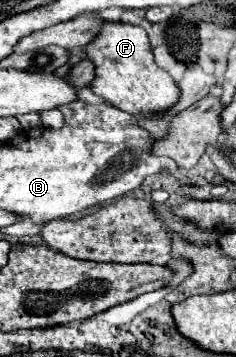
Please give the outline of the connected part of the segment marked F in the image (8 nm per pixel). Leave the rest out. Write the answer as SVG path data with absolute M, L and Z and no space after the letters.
M104 18L100 32L90 44L84 46L84 54L94 64L94 80L88 84L88 88L132 116L166 110L168 106L174 106L176 98L180 96L172 76L164 68L156 66L148 34L140 26Z

